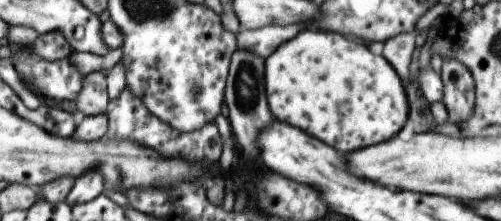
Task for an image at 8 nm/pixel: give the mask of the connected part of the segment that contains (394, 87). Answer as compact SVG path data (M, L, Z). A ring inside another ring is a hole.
M304 28L264 59L264 92L275 121L303 130L339 152L389 140L407 118L405 90L393 68L351 36Z

